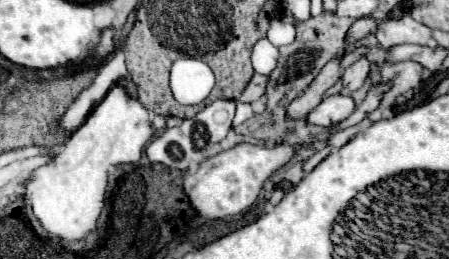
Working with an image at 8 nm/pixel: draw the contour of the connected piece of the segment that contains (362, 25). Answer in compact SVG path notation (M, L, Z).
M359 18L359 20L355 20L353 26L351 26L349 32L347 32L343 50L345 50L347 46L355 44L357 40L361 40L361 38L365 38L365 36L369 36L369 34L375 34L375 32L377 32L377 20L375 20L375 18Z

